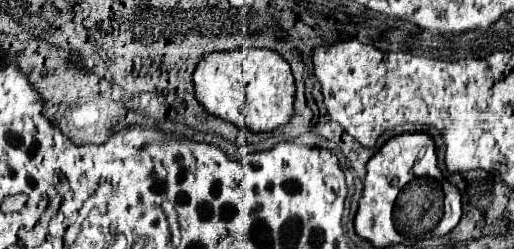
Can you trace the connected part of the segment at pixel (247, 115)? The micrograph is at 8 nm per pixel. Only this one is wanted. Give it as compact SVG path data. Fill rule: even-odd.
M240 47L206 53L194 69L192 83L198 103L208 113L252 131L272 131L292 115L294 77L288 63L270 49Z

